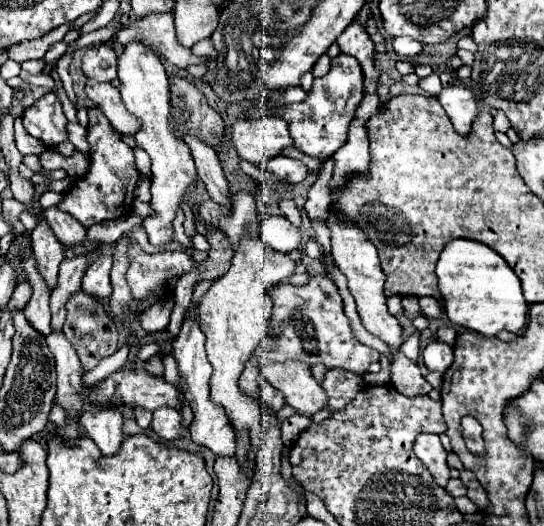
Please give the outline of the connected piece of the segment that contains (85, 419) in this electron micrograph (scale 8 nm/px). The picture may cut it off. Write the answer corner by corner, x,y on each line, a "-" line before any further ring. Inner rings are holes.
88,405
86,411
80,415
80,423
88,431
90,439
98,445
98,449
104,455
116,455
122,441
122,423
124,417
120,409
110,407
110,409
96,409
94,405

